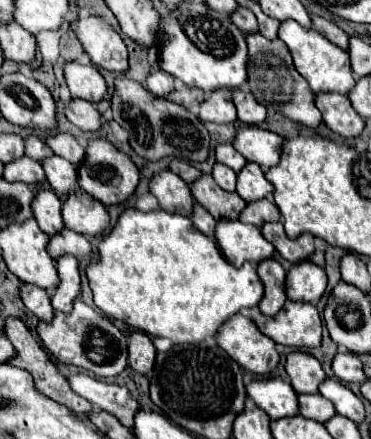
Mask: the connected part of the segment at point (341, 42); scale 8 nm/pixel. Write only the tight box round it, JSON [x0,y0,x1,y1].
[310,16,348,50]

